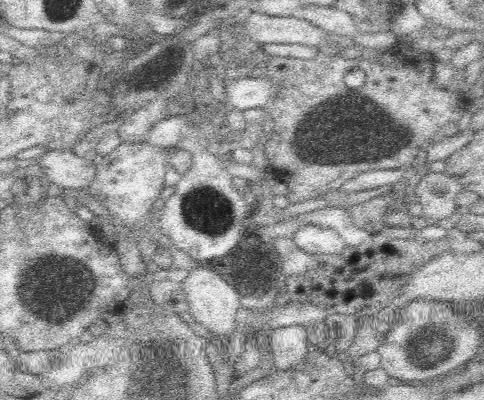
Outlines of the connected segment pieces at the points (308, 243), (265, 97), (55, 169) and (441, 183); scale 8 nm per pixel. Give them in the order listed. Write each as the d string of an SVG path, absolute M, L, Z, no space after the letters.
M313 224L302 226L296 236L294 242L298 244L298 248L302 248L304 252L310 252L313 255L319 254L336 254L340 252L340 244L338 244L338 236L332 228L318 228Z
M247 74L232 80L221 80L226 93L224 105L228 108L238 108L242 111L252 108L264 109L266 104L276 98L277 89L268 80L249 78Z
M68 150L46 151L37 161L52 184L75 191L89 188L96 176L97 161Z
M426 168L415 178L418 180L413 198L420 201L424 216L434 224L456 210L456 196L460 194L460 181L445 172L431 172Z

